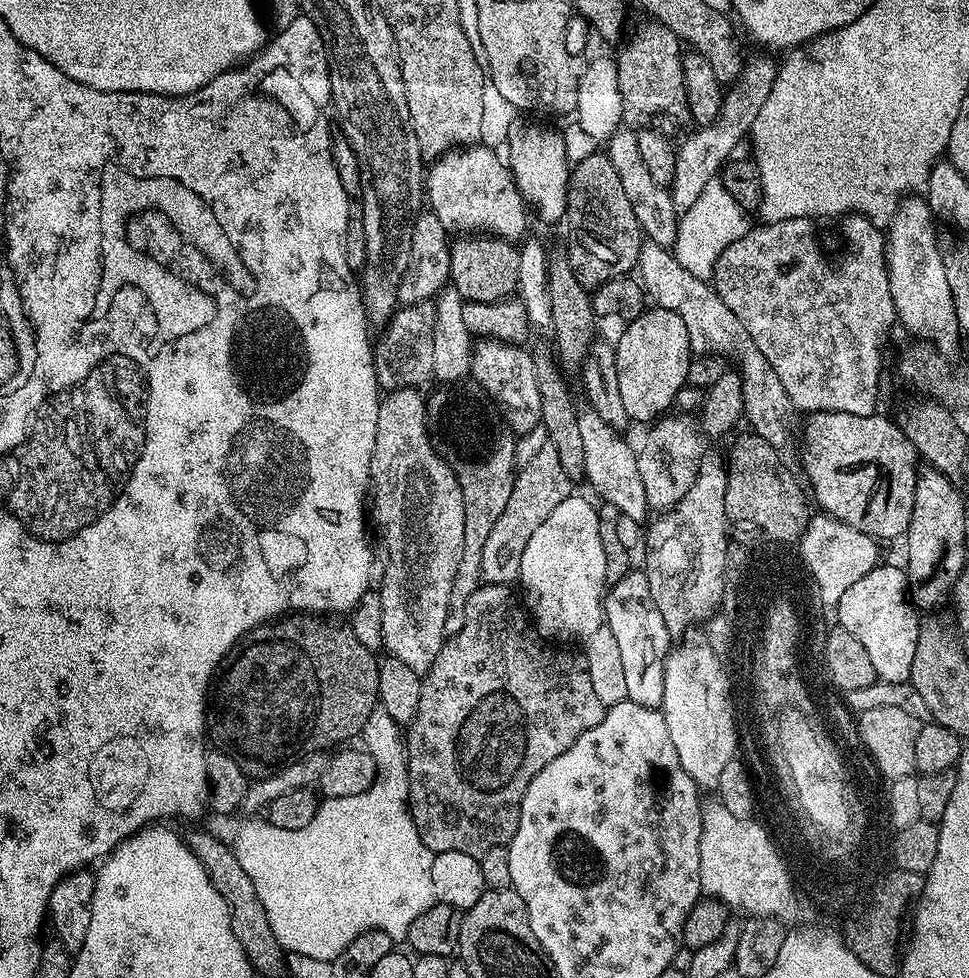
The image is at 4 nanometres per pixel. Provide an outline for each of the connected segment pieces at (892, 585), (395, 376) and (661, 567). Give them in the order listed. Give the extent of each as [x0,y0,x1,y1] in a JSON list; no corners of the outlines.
[[835,562,921,683],[372,303,436,389],[642,451,730,638]]

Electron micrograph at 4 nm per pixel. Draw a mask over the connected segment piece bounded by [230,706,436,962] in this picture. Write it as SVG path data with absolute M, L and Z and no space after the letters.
M378 706L367 719L360 740L361 743L364 742L364 750L375 760L377 776L369 790L347 798L326 798L321 803L320 809L314 814L314 818L310 818L310 822L302 830L282 830L266 818L248 818L248 821L237 830L236 841L231 841L230 847L236 853L242 870L246 870L250 882L254 882L254 890L258 890L258 898L262 901L263 908L266 909L266 918L270 918L270 930L274 930L274 938L278 938L278 942L284 947L285 953L304 954L307 957L332 962L335 961L338 954L342 954L346 950L346 946L350 946L350 942L354 942L354 938L358 938L363 932L384 932L388 935L389 941L403 941L410 930L410 922L414 922L414 918L418 918L418 914L426 914L428 909L427 903L422 902L420 904L420 892L425 896L425 901L436 900L434 881L430 879L430 870L428 869L432 865L434 854L424 845L418 830L412 825L407 743L404 741L403 729L401 725L394 722L384 708Z

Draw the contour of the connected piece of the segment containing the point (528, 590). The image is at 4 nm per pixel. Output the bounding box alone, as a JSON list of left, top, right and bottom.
[518,494,606,642]

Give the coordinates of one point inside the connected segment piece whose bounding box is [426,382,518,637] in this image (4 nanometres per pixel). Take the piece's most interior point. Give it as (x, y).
(466, 428)

